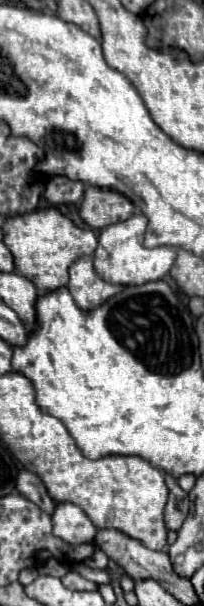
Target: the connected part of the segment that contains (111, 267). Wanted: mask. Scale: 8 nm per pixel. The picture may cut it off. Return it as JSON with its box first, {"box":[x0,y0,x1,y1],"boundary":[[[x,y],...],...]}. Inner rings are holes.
{"box":[93,213,177,285],"boundary":[[[135,213],[127,221],[109,225],[99,231],[99,245],[93,253],[93,257],[95,257],[93,265],[101,279],[105,279],[107,283],[115,283],[115,285],[141,285],[141,283],[163,279],[169,273],[169,269],[177,257],[175,249],[173,247],[147,249],[143,245],[145,229],[147,229],[145,215]]]}

